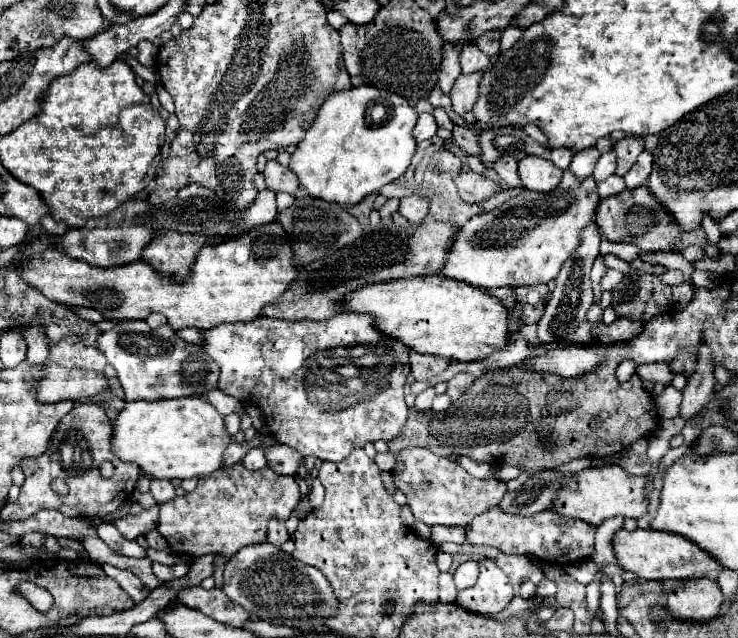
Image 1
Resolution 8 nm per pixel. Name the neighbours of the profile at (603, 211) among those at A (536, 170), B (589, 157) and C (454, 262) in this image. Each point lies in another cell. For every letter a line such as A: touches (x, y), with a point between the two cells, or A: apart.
A: apart
B: apart
C: touches (596, 209)

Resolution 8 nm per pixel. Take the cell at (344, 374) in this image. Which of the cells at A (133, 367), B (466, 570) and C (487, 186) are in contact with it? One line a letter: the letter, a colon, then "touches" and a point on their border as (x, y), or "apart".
A: touches (213, 361)
B: apart
C: apart

